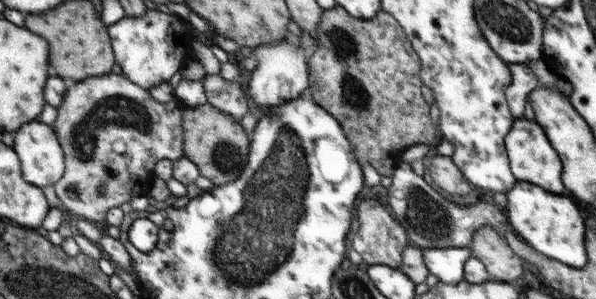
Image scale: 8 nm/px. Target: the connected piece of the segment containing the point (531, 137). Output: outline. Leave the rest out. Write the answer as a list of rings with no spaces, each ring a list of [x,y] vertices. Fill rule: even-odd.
[[[526,118],[516,119],[510,132],[506,134],[505,150],[511,175],[515,180],[531,182],[531,185],[539,186],[551,194],[566,195],[567,190],[563,190],[561,186],[562,162],[554,147],[550,146],[546,132],[537,122]]]

